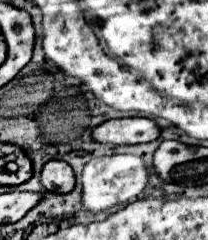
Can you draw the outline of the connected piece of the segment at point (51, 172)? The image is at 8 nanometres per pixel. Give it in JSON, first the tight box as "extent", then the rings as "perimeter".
{"extent":[42,161,76,193],"perimeter":[[[48,161],[42,169],[42,185],[50,193],[70,193],[76,185],[76,175],[68,163]]]}

